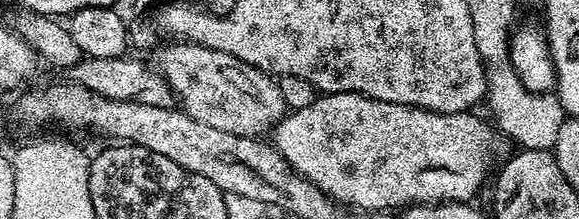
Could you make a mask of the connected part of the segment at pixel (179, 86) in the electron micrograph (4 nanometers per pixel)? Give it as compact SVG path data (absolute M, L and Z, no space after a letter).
M186 41L171 43L165 47L158 46L152 52L151 61L159 74L164 76L180 108L195 121L235 136L261 137L286 114L279 84L268 72L207 46Z

